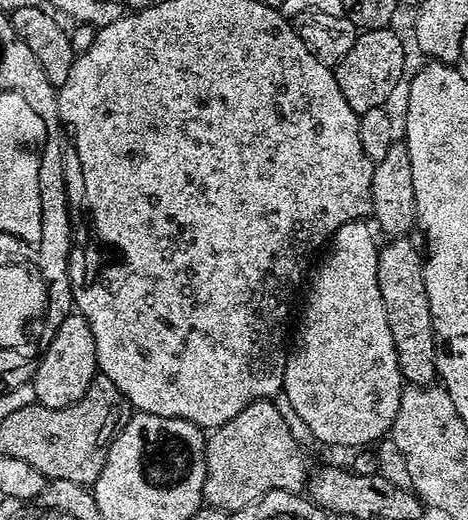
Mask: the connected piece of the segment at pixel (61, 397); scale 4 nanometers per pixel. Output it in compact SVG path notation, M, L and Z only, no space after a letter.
M79 314L69 315L57 330L54 337L44 345L45 353L41 361L36 361L36 372L32 378L32 386L37 395L36 403L48 408L66 408L91 386L94 376L98 375L97 355L95 354L95 338L91 334L91 326Z

